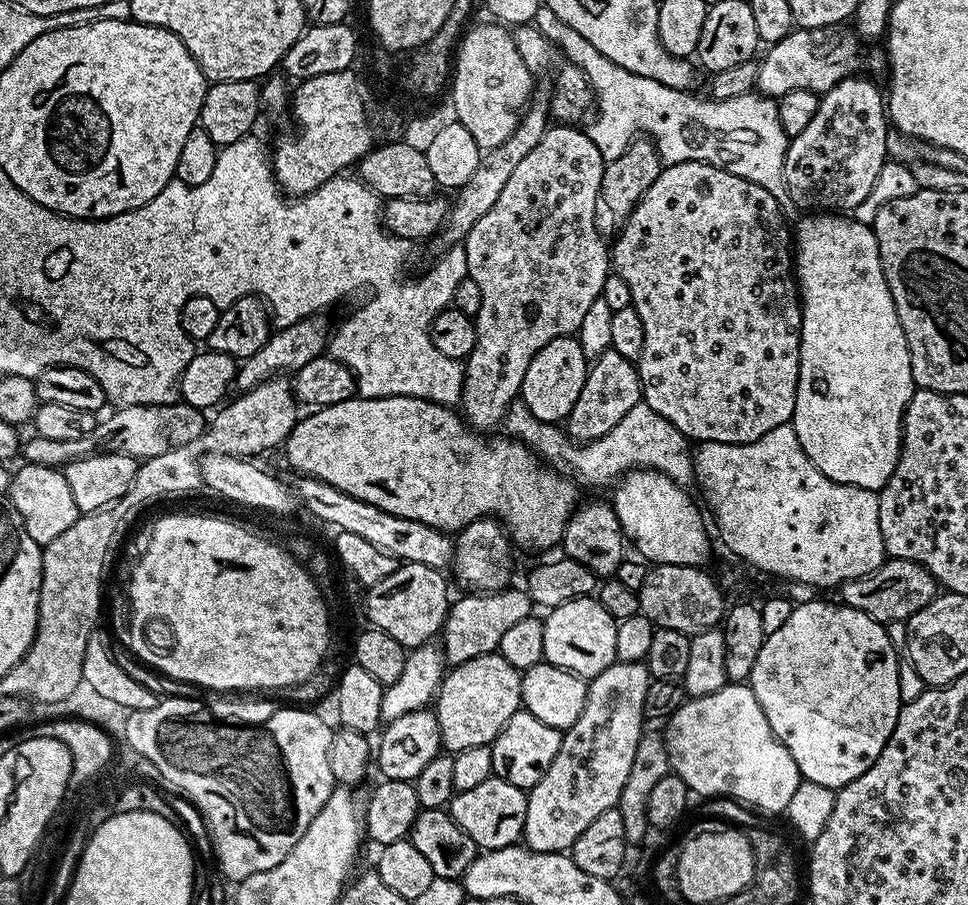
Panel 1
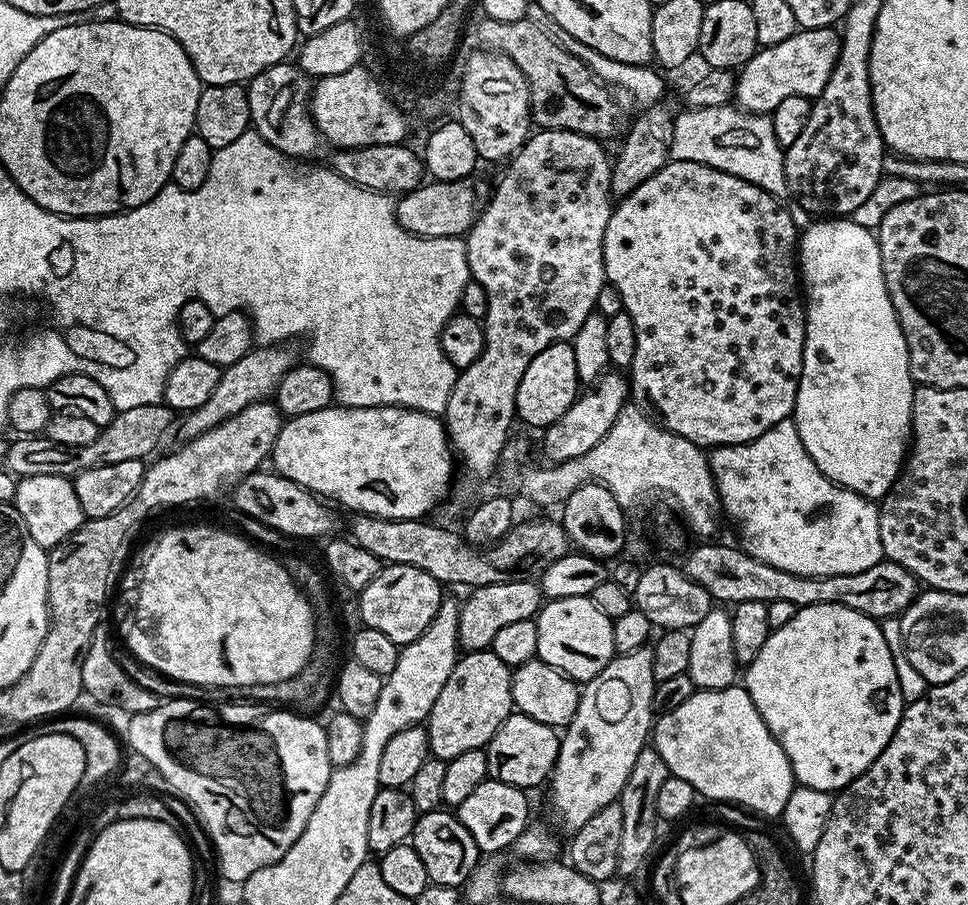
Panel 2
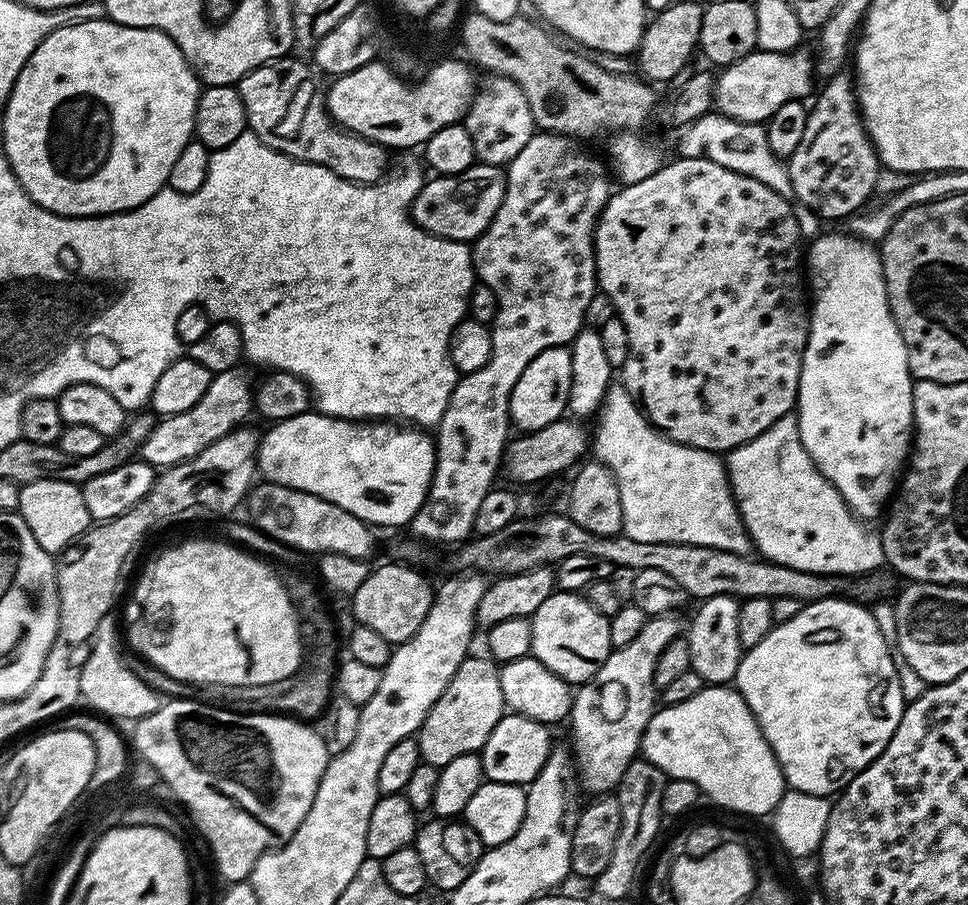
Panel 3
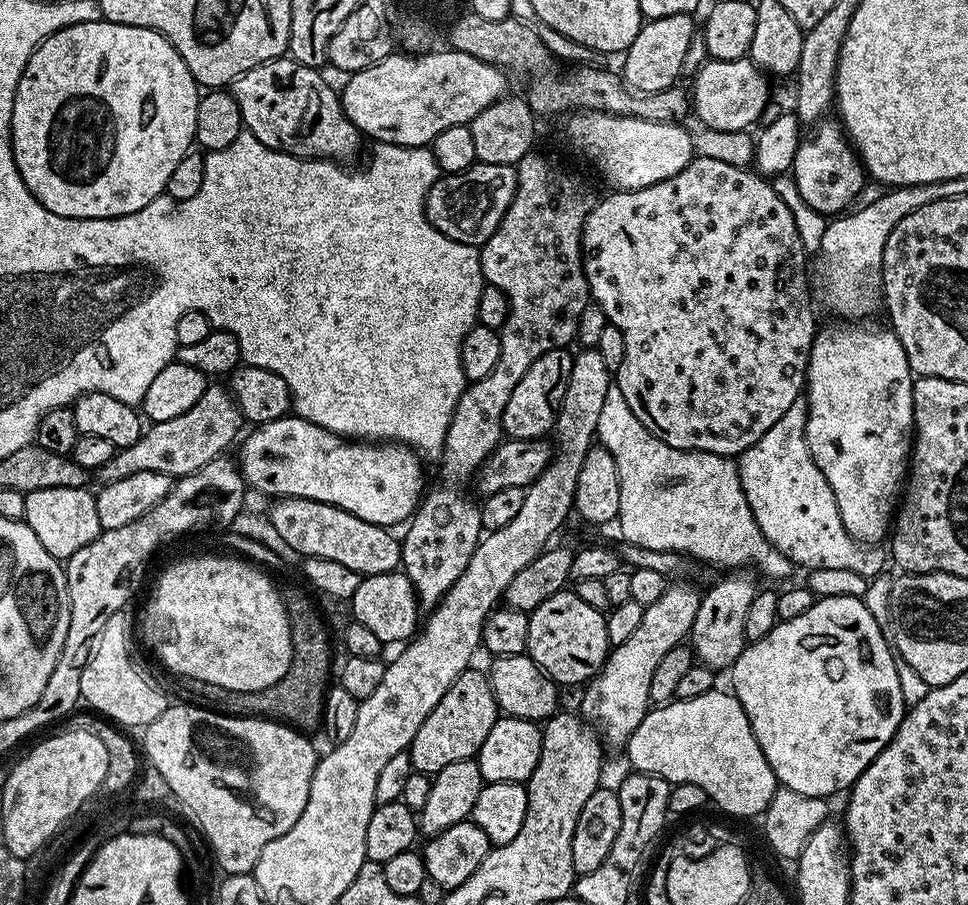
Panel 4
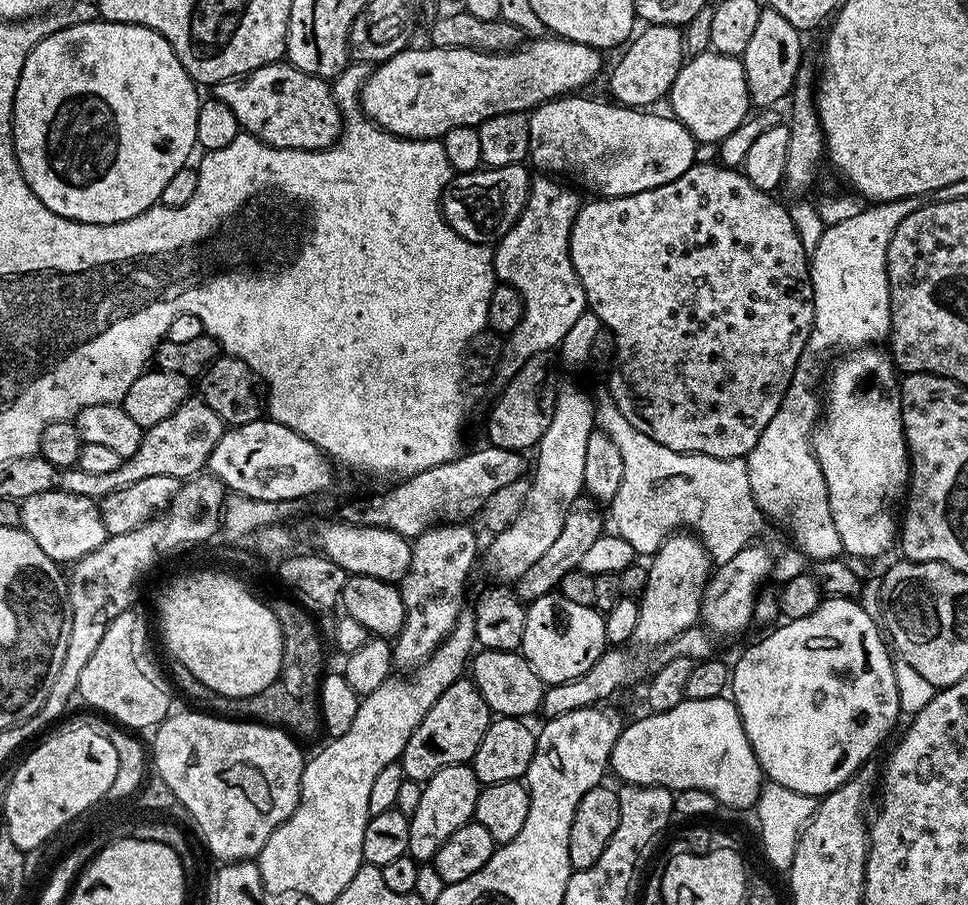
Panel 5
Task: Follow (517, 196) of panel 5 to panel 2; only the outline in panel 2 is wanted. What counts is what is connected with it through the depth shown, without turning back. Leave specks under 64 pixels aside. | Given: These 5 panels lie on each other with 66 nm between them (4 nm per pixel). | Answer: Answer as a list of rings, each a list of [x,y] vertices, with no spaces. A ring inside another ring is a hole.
[[[471,179],[432,180],[421,183],[419,188],[403,193],[396,200],[396,217],[402,230],[431,240],[447,236],[463,237],[476,223],[486,203],[485,197],[482,198],[476,193],[472,183]]]

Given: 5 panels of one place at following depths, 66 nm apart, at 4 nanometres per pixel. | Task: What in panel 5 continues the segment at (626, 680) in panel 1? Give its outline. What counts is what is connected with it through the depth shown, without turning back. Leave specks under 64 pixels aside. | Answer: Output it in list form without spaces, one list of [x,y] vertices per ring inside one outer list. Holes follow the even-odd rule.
[[[680,530],[666,537],[651,557],[648,584],[638,596],[638,626],[632,640],[645,648],[657,648],[670,642],[670,638],[678,638],[682,630],[693,627],[700,620],[700,603],[713,571],[714,565],[699,536]]]

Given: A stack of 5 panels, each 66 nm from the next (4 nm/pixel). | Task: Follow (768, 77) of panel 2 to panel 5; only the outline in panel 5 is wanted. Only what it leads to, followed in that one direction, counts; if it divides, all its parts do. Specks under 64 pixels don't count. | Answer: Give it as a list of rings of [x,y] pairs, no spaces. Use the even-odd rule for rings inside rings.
[[[711,50],[685,59],[678,78],[674,78],[671,100],[671,115],[680,120],[697,145],[719,145],[738,126],[742,126],[753,107],[752,95],[748,93],[748,83],[744,77],[743,59]]]

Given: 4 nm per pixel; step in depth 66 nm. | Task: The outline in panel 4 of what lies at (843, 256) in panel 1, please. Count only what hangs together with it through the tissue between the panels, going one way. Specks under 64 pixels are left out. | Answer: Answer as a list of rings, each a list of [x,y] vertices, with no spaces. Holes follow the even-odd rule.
[[[828,328],[817,331],[812,349],[808,355],[808,375],[806,377],[806,403],[808,406],[808,421],[804,436],[808,440],[808,453],[814,458],[818,470],[830,482],[830,490],[834,490],[834,498],[838,502],[838,514],[842,514],[842,526],[861,544],[876,546],[880,539],[887,537],[902,489],[906,484],[906,473],[910,467],[910,449],[914,443],[912,423],[912,381],[914,379],[910,366],[906,362],[906,350],[902,350],[902,342],[898,342],[896,333],[884,328]]]

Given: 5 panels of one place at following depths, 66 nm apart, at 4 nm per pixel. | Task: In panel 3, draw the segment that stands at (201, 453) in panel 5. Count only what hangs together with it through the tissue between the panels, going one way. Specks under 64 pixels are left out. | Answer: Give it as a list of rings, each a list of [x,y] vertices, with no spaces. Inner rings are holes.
[[[244,366],[230,370],[222,370],[213,375],[210,386],[206,386],[206,394],[190,406],[190,410],[182,410],[182,414],[165,416],[161,419],[146,438],[138,453],[139,459],[151,464],[157,470],[173,467],[175,464],[186,463],[201,454],[208,446],[218,442],[226,434],[241,427],[248,415],[254,412],[254,379]]]

